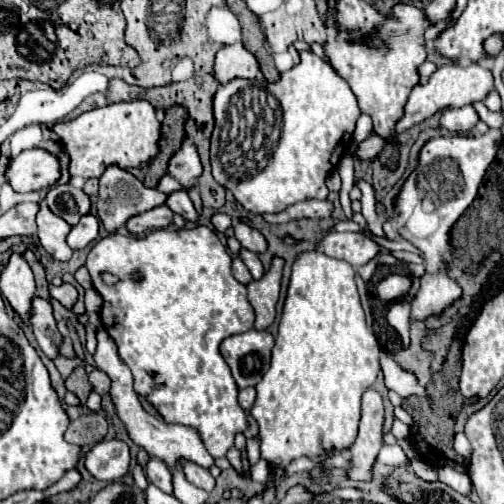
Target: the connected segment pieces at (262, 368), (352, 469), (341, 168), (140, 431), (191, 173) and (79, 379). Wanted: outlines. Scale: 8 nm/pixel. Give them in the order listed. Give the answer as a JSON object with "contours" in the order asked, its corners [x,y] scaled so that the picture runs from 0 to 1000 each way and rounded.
{"contours":[[[[494,655],[442,675],[438,702],[474,772],[506,766],[534,730],[542,667],[530,655]]],[[[744,774],[720,782],[712,865],[692,889],[696,921],[688,929],[688,948],[704,956],[732,956],[740,944],[744,909],[760,885],[760,794]]],[[[685,310],[681,317],[675,317],[669,339],[677,351],[679,367],[677,381],[673,381],[673,389],[677,389],[677,409],[681,409],[681,417],[685,417],[685,425],[688,425],[688,433],[696,433],[700,429],[700,421],[696,421],[696,397],[692,397],[692,381],[696,381],[696,373],[702,367],[702,313],[696,310]]],[[[200,651],[192,659],[192,694],[185,702],[185,714],[188,714],[188,726],[196,734],[204,734],[216,750],[220,750],[220,790],[232,806],[232,825],[240,829],[240,837],[248,841],[248,849],[256,853],[256,865],[260,873],[288,889],[296,897],[296,905],[304,909],[315,909],[323,913],[331,925],[347,925],[355,921],[355,913],[375,913],[375,917],[387,917],[403,929],[419,929],[427,921],[423,905],[407,893],[403,885],[403,873],[395,869],[395,857],[379,845],[363,845],[363,841],[331,841],[323,833],[312,833],[308,825],[292,821],[288,810],[280,806],[276,790],[272,790],[272,778],[264,774],[264,746],[260,746],[260,734],[256,726],[236,710],[236,698],[232,698],[232,687],[224,679],[224,671],[212,663],[208,651]]],[[[367,274],[359,298],[335,321],[335,345],[343,353],[351,353],[367,373],[379,373],[391,361],[391,353],[399,349],[399,341],[403,337],[399,337],[391,290],[383,286],[379,274]]],[[[153,726],[153,730],[141,738],[141,746],[129,754],[129,766],[133,766],[137,778],[149,778],[149,782],[157,786],[161,802],[169,802],[177,778],[185,774],[185,766],[181,766],[181,758],[177,758],[173,738],[169,738],[165,726]]]]}

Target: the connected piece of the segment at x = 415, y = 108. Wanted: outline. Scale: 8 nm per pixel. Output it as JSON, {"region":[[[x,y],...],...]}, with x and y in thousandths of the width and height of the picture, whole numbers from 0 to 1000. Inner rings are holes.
{"region":[[[883,127],[883,131],[875,131],[875,135],[867,135],[867,139],[859,143],[859,151],[851,155],[847,167],[839,167],[839,171],[827,167],[827,171],[815,179],[815,190],[812,190],[812,198],[808,198],[808,210],[804,210],[804,230],[788,242],[788,262],[800,262],[800,258],[808,258],[808,254],[831,246],[831,242],[855,234],[855,230],[859,230],[863,222],[871,222],[871,218],[883,218],[883,214],[915,214],[915,210],[923,210],[923,206],[938,206],[938,202],[962,198],[962,194],[970,190],[970,183],[978,183],[978,179],[982,179],[982,163],[978,163],[974,139],[954,135],[950,127],[931,127],[927,135],[923,135],[923,131],[911,131],[911,127]]]}

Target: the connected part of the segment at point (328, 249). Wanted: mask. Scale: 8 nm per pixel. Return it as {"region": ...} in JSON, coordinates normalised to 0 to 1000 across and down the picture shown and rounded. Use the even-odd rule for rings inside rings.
{"region":[[[657,460],[641,472],[637,492],[649,508],[688,516],[700,532],[728,524],[756,500],[756,492],[736,472],[700,460]]]}

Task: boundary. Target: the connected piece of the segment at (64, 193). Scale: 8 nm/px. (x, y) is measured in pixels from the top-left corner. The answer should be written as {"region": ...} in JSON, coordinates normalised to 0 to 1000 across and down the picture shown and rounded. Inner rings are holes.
{"region":[[[113,365],[97,377],[89,393],[93,409],[117,425],[133,444],[149,448],[165,425],[177,421],[177,389],[141,365]]]}

